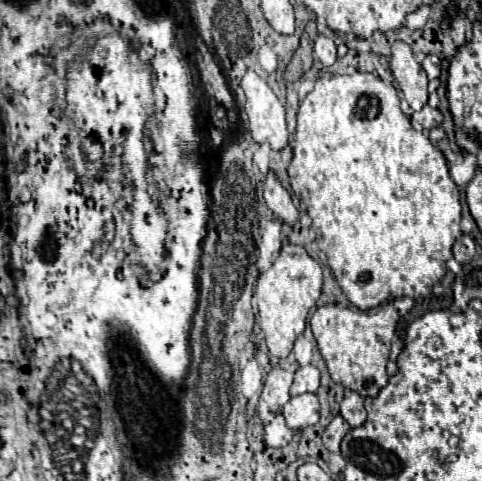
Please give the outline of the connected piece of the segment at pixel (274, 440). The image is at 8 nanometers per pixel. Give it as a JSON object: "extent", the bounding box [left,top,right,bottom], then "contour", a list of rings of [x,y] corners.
{"extent":[264,414,294,448],"contour":[[[278,414],[278,416],[274,418],[274,422],[266,424],[266,426],[264,426],[264,430],[266,430],[264,440],[266,440],[266,444],[268,444],[268,446],[272,446],[272,448],[286,446],[286,444],[292,440],[292,436],[294,436],[294,430],[290,430],[290,428],[286,426],[286,422],[284,422],[284,416],[282,416],[282,414]]]}

